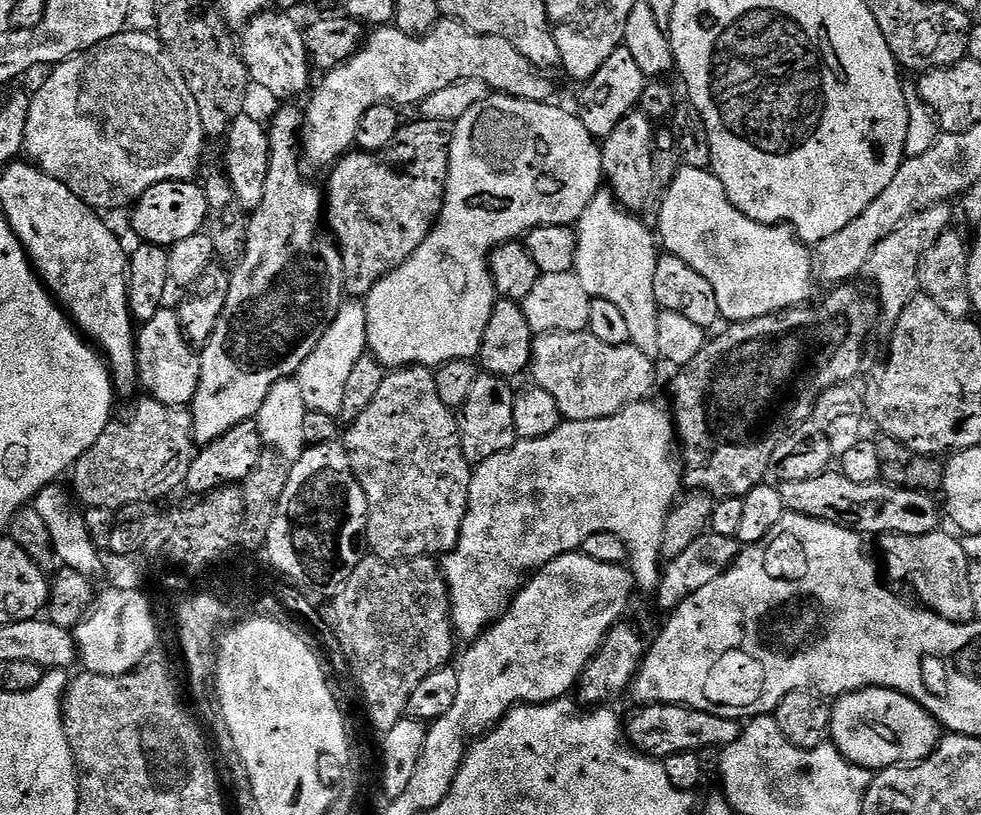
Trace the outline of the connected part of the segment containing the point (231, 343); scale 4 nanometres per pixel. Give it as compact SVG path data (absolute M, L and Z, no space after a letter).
M290 158L290 164L292 164L292 168L268 168L264 197L260 205L251 213L248 222L245 256L240 264L231 269L232 281L230 282L230 295L226 298L226 306L218 318L218 326L214 326L214 334L210 334L210 338L202 345L202 351L199 353L200 381L198 382L198 390L194 394L190 405L190 411L192 414L192 439L200 446L222 438L222 434L234 430L234 426L255 421L271 387L278 383L279 380L295 377L296 371L302 366L302 362L306 362L306 358L310 358L314 346L318 346L322 334L326 334L326 330L334 322L341 304L345 303L346 300L346 293L344 291L344 259L335 243L327 235L325 235L326 237L320 236L319 232L320 224L322 228L321 189L319 192L304 177L302 158Z

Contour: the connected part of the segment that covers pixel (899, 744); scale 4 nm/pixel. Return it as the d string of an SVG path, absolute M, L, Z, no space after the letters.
M859 688L839 697L830 711L830 740L851 764L879 770L919 764L935 750L942 729L911 696L889 688Z

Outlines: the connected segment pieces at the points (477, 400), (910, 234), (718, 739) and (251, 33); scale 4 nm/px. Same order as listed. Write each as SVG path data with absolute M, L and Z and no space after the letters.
M482 374L478 382L470 389L466 402L458 410L460 421L460 437L462 438L462 450L468 463L475 466L486 462L486 458L494 458L494 454L502 454L502 450L510 450L518 439L514 428L514 402L516 392L511 388L509 381L502 376Z
M948 202L931 204L926 210L910 217L905 224L898 225L894 234L882 238L882 242L874 246L874 254L870 254L863 275L868 276L869 282L873 284L871 287L879 303L881 317L885 321L888 319L888 322L895 322L902 310L906 310L906 306L918 295L920 263L926 250L930 250L930 246L934 246L934 242L938 242L938 238L949 231L952 208L953 205Z
M646 704L635 710L637 712L626 720L626 739L637 752L661 762L670 754L703 753L704 748L723 750L734 743L742 731L739 720L715 716L684 704Z
M284 10L260 12L242 30L238 40L238 51L248 68L249 81L262 91L277 96L280 102L291 101L288 100L291 96L300 96L304 91L307 93L308 79L314 75L301 25L296 25L288 16L291 15Z

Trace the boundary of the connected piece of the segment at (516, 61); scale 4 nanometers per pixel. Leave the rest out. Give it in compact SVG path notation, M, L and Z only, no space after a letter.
M441 19L435 30L424 36L402 34L402 30L394 26L380 26L373 32L376 33L373 36L371 33L365 39L364 45L348 61L323 73L324 81L317 86L316 93L315 88L311 93L313 96L308 109L303 109L302 156L307 163L309 160L316 168L327 169L353 151L359 123L362 122L363 115L376 104L419 106L426 98L430 98L430 94L434 94L434 90L454 86L454 82L462 82L466 78L478 78L478 82L486 82L486 86L493 93L516 96L520 100L548 102L553 99L552 84L544 77L547 75L535 64L531 64L513 44L506 42L506 38L483 36L472 32L459 20Z

